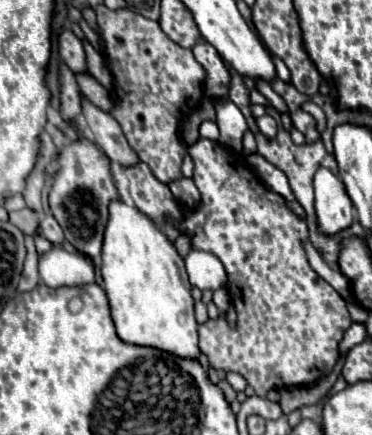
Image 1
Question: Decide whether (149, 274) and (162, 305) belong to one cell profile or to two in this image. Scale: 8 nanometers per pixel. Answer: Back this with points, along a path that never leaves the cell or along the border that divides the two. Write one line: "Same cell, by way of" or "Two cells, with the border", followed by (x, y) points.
Same cell, by way of (162, 288)

